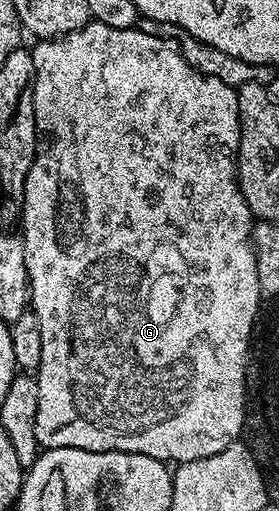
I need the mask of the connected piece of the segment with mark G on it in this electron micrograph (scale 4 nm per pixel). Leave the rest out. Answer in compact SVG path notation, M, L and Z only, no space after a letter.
M93 21L85 23L80 29L63 35L57 39L35 42L30 56L34 66L34 123L38 126L38 134L44 140L40 150L34 156L34 164L24 185L24 201L20 220L20 238L24 245L24 261L26 276L30 279L28 296L29 310L33 311L40 325L40 365L36 372L40 389L40 405L36 409L36 441L39 448L71 447L85 451L127 451L132 454L146 454L148 457L169 461L171 464L197 461L204 457L212 457L230 443L235 442L243 434L246 421L247 385L246 365L251 358L252 336L255 334L254 318L258 315L258 299L263 298L258 280L258 266L254 256L254 244L251 242L254 224L248 205L238 188L238 146L240 145L240 113L238 112L238 92L233 87L224 85L216 77L208 77L200 73L179 53L177 46L150 31L142 31L138 27L128 29L112 29L112 25L100 25Z

